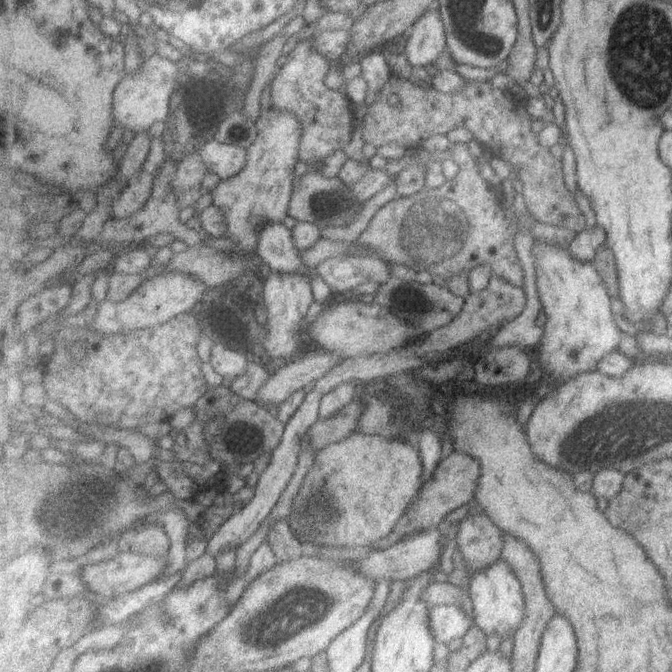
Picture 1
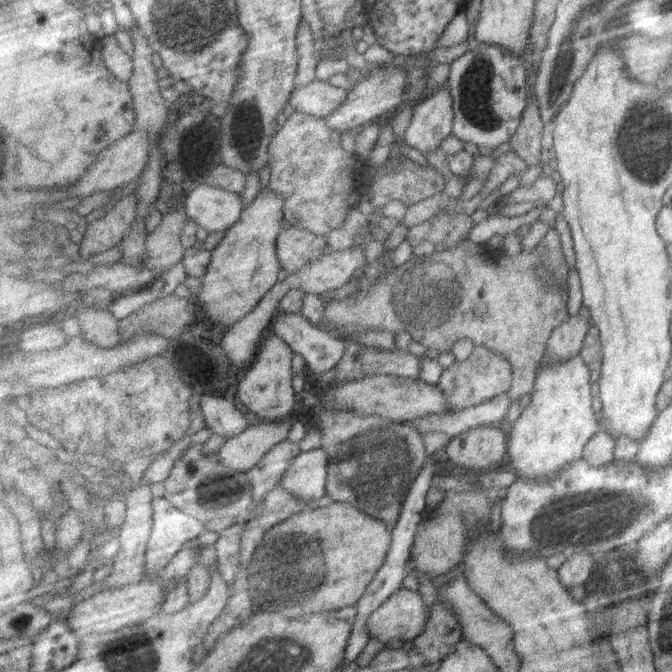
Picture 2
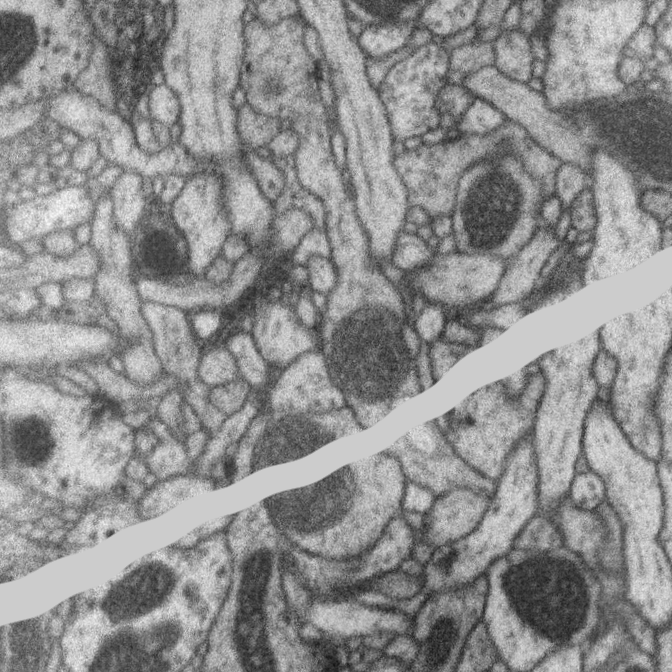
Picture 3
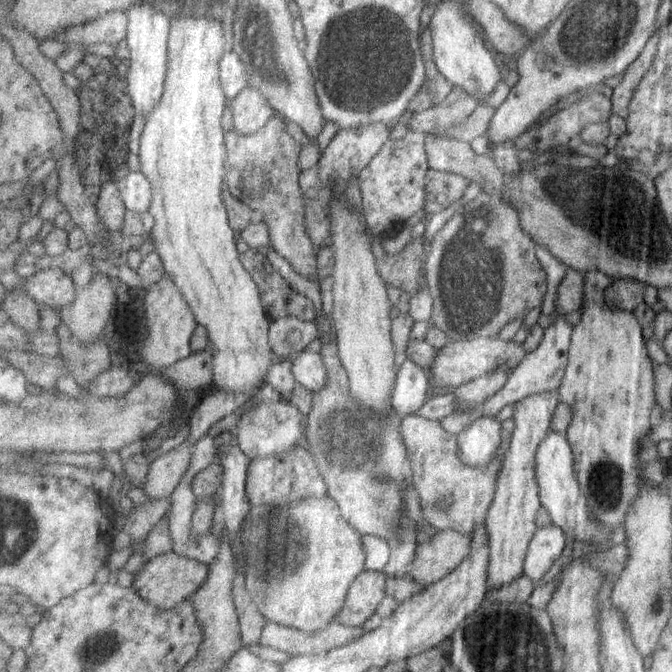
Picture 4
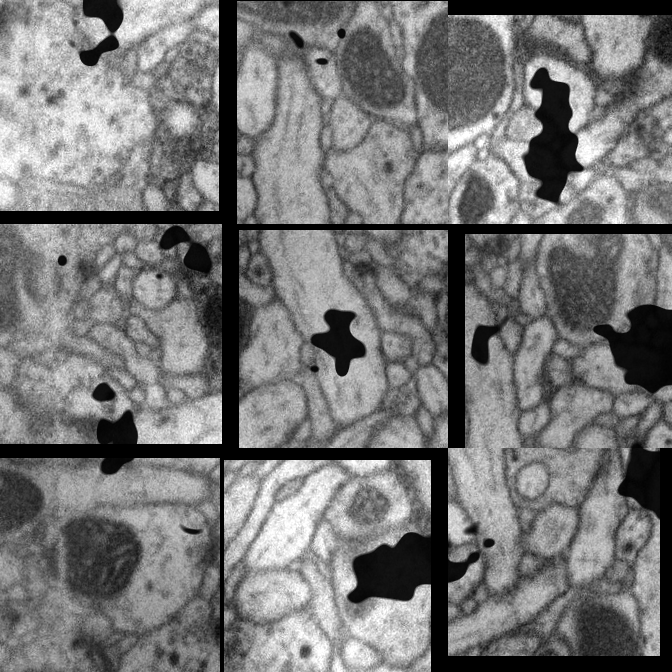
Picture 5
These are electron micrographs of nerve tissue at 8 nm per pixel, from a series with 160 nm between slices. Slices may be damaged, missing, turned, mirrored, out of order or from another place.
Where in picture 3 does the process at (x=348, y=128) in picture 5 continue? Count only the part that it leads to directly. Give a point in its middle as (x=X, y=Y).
(x=280, y=4)

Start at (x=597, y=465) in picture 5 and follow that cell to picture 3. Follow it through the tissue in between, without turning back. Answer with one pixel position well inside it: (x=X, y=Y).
(x=487, y=421)

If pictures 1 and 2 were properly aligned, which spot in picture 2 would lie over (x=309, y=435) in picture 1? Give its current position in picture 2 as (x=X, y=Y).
(x=285, y=492)

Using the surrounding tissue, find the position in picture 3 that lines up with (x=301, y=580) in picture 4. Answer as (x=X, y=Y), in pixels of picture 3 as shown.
(x=339, y=520)

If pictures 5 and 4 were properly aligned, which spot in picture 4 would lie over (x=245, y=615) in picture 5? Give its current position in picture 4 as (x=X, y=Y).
(x=158, y=597)

